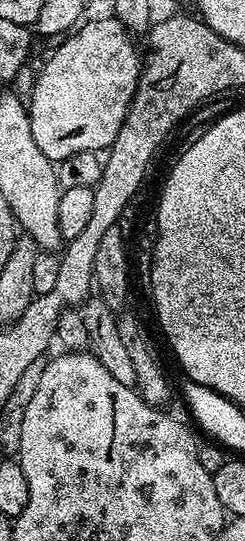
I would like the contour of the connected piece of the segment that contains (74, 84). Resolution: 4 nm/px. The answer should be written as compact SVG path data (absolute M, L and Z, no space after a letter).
M115 17L86 23L77 26L74 33L63 40L65 43L45 61L44 68L39 68L36 84L33 85L26 103L34 142L38 144L38 149L42 149L42 153L46 153L46 157L53 161L83 151L100 153L111 147L114 137L118 137L118 129L122 129L122 121L132 104L136 87L140 84L142 55L141 52L140 55L136 52L136 47L132 44L133 36L127 28Z

